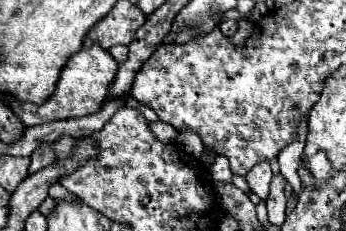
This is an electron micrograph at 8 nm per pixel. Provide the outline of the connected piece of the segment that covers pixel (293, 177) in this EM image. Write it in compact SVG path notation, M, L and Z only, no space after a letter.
M303 117L299 127L299 137L297 138L297 141L294 141L285 147L278 156L280 172L287 179L287 182L293 189L292 195L287 202L286 214L293 211L297 203L297 196L302 191L301 180L297 171L299 159L305 147L307 133L307 117Z

